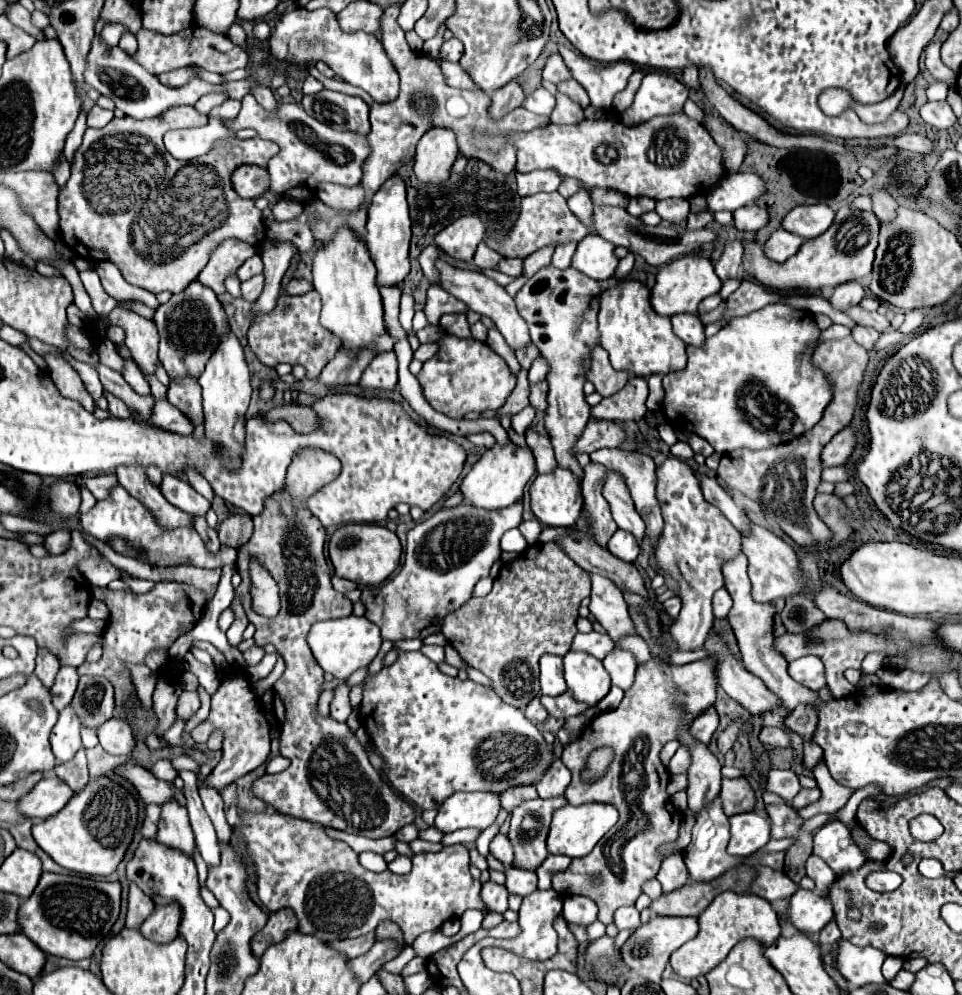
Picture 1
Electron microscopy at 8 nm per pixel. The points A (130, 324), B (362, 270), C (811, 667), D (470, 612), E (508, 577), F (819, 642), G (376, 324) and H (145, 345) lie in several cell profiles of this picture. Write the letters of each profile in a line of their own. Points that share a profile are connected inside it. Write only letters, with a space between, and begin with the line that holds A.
A H
B G
C
D E
F

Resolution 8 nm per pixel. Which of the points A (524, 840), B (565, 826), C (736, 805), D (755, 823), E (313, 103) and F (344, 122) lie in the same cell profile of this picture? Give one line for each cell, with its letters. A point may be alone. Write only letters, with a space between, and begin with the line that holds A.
A
B
C
D
E F

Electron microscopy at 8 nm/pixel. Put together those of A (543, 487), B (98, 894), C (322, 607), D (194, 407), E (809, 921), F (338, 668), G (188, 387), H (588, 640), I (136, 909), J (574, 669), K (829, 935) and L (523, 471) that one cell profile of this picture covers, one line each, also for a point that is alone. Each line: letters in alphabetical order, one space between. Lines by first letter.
A
B
C
D G
E
F
H
I
J
K
L

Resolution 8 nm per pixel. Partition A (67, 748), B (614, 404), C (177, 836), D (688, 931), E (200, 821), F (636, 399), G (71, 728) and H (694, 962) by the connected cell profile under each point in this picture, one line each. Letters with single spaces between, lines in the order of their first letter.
A G
B F
C
D
E
H

